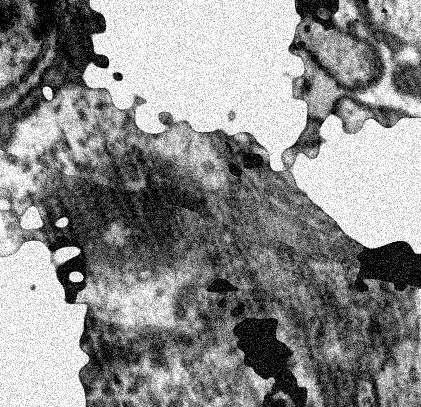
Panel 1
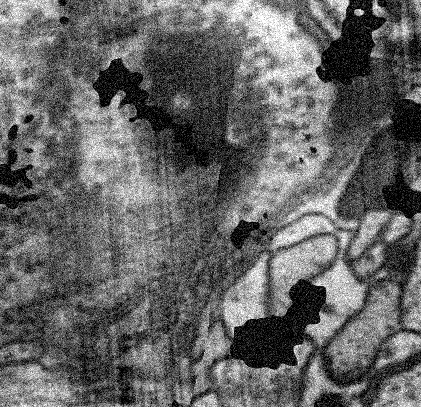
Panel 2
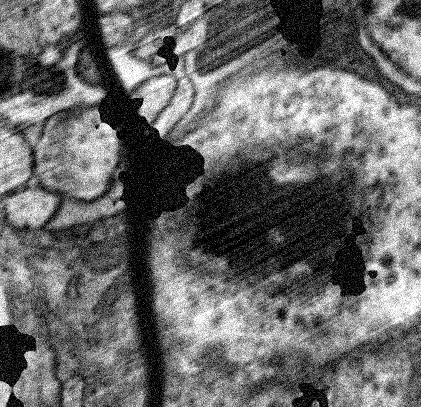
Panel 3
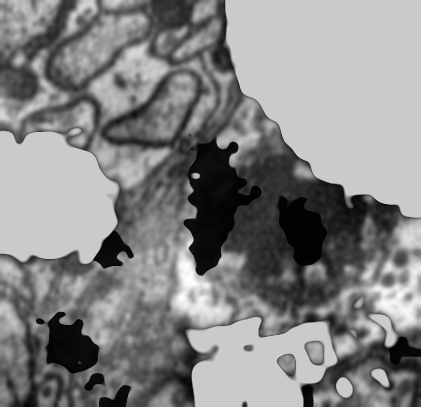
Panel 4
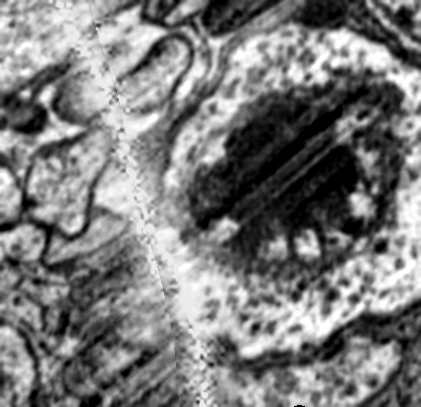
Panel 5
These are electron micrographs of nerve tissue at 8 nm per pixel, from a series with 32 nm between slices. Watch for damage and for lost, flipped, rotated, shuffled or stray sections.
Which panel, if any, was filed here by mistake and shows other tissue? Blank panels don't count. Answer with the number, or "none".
none

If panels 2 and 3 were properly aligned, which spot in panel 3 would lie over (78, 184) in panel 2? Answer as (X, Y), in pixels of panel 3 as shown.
(191, 341)

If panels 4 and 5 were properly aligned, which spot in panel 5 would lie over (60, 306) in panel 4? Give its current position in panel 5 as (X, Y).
(68, 341)

